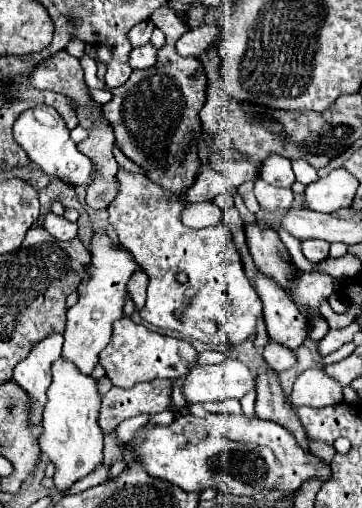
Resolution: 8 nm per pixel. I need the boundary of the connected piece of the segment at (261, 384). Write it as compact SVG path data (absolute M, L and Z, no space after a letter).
M261 365L257 369L257 403L255 403L255 415L259 419L267 419L267 421L275 421L279 425L283 425L285 429L289 429L297 443L309 451L307 447L307 433L297 417L297 413L291 409L281 385L279 385L279 377L273 369L267 369L267 365Z

